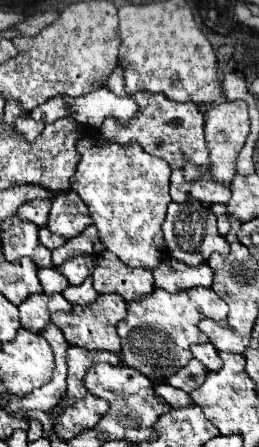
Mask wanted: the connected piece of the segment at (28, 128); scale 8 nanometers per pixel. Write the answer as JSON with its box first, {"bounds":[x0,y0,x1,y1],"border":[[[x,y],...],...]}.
{"bounds":[19,117,43,141],"border":[[[27,117],[27,119],[19,121],[19,131],[21,131],[21,135],[25,135],[25,139],[35,141],[37,135],[43,131],[43,123],[35,123],[31,117]]]}

